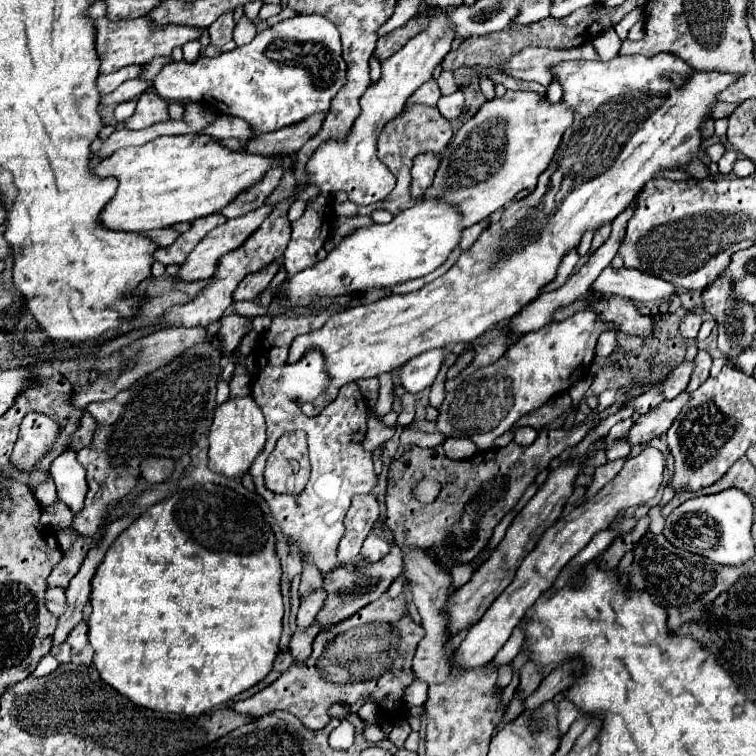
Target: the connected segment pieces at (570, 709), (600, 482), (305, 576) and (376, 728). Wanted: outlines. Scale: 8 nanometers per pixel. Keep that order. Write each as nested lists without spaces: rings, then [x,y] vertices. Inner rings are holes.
[[[560,701],[558,703],[558,727],[560,727],[560,737],[568,731],[568,727],[574,723],[578,717],[578,709],[570,701]]]
[[[618,459],[596,467],[593,474],[593,480],[587,489],[585,500],[588,500],[592,495],[598,493],[602,487],[609,483],[619,473],[625,462],[626,459]]]
[[[304,565],[302,571],[302,583],[300,583],[300,597],[322,589],[322,575],[312,567],[312,565]]]
[[[368,724],[364,725],[364,733],[362,733],[368,741],[372,741],[372,743],[380,741],[380,739],[384,739],[384,733],[382,733],[382,727],[379,724]]]

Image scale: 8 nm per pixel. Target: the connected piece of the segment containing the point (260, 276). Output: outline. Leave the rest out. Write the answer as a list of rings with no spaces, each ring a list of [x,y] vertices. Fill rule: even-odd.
[[[272,263],[270,267],[264,267],[256,273],[246,275],[240,285],[234,291],[234,301],[242,301],[242,299],[256,299],[258,293],[262,293],[266,289],[266,285],[270,285],[270,281],[274,279],[274,275],[278,273],[280,265]]]

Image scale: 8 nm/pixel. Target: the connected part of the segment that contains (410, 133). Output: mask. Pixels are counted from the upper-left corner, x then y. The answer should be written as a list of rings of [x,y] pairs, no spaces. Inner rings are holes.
[[[408,103],[392,121],[386,123],[386,127],[382,129],[382,133],[380,133],[380,137],[378,137],[378,157],[380,157],[380,161],[384,161],[384,165],[386,165],[386,167],[394,173],[394,177],[398,179],[394,191],[392,191],[386,199],[382,199],[382,201],[378,201],[378,203],[372,203],[372,205],[366,205],[366,207],[356,205],[356,203],[352,203],[352,201],[344,201],[344,203],[340,203],[340,205],[334,207],[334,213],[350,217],[350,215],[370,215],[370,213],[376,211],[376,209],[386,209],[386,211],[390,211],[392,215],[398,215],[400,211],[414,206],[416,200],[414,200],[410,194],[410,169],[412,168],[414,157],[420,155],[420,153],[428,153],[428,151],[440,153],[440,151],[450,143],[452,135],[454,135],[454,131],[452,131],[450,123],[438,113],[436,107],[418,105],[418,103]]]

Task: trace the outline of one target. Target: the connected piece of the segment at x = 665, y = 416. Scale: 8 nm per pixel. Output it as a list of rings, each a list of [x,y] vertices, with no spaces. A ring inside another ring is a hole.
[[[682,391],[676,399],[664,401],[656,409],[648,411],[646,415],[640,415],[626,435],[628,443],[638,445],[660,437],[664,431],[668,431],[668,427],[672,425],[672,421],[676,419],[676,415],[680,413],[686,401],[688,401],[688,391]]]

